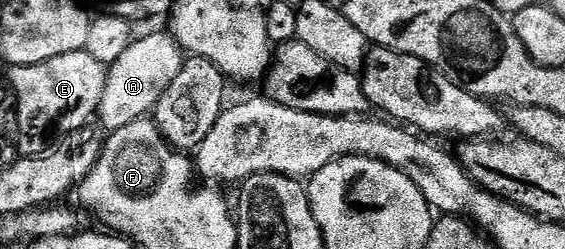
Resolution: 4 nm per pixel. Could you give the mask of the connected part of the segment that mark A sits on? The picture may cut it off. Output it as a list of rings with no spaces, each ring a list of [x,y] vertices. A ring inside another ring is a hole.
[[[151,33],[140,41],[139,38],[132,40],[125,55],[121,55],[121,59],[107,69],[107,82],[97,114],[98,124],[104,130],[114,131],[146,118],[181,71],[185,60],[184,50],[179,48],[174,37],[163,33]]]

